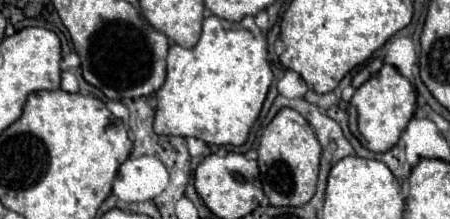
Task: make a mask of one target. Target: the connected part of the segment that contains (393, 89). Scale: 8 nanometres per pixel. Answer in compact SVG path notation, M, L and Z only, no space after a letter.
M383 64L375 76L371 76L361 88L355 90L355 96L349 102L349 128L365 148L373 152L387 152L397 144L401 132L411 120L415 100L417 94L411 82L395 66Z

